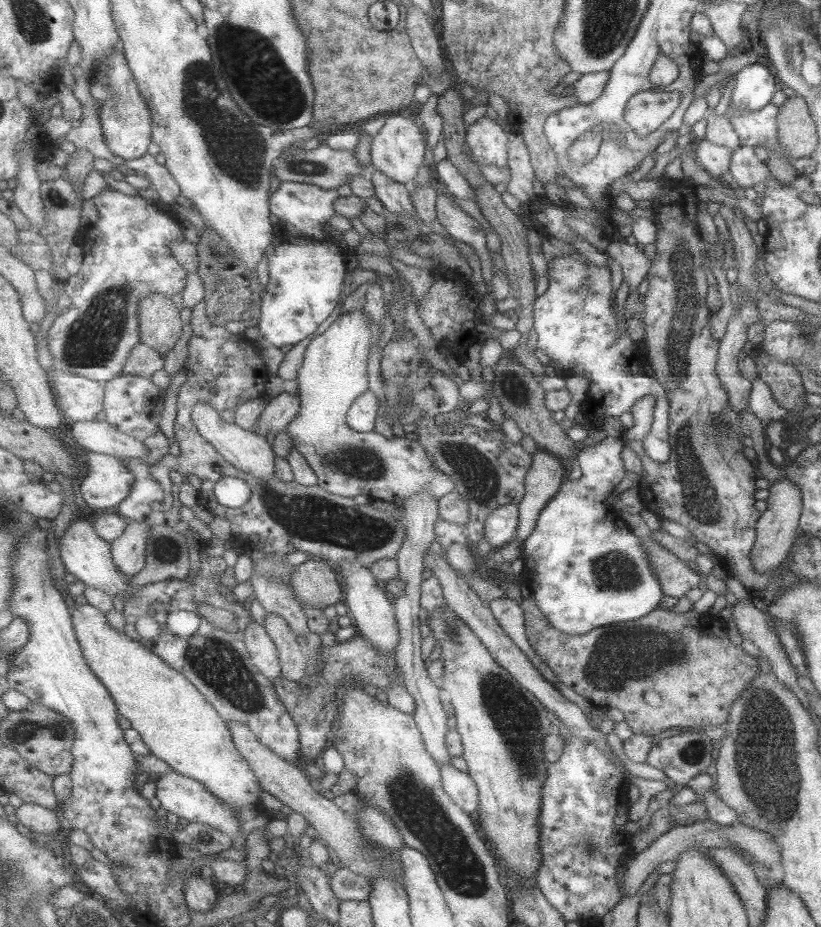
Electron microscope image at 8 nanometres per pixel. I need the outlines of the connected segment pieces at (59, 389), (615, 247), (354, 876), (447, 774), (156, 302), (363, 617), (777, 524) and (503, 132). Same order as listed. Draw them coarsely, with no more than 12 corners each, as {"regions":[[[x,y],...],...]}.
{"regions":[[[51,369],[68,424],[95,420],[106,402],[98,380]],[[610,241],[604,250],[621,267],[628,292],[652,260],[640,246]],[[349,868],[330,878],[341,900],[368,900],[372,879]],[[452,764],[442,768],[446,793],[471,815],[480,811],[477,782]],[[171,296],[141,300],[142,342],[163,357],[183,334]],[[342,563],[345,605],[365,638],[395,655],[394,599],[370,568]],[[799,487],[768,488],[750,560],[756,574],[781,565],[799,531]],[[482,117],[467,128],[472,156],[508,166],[510,131]]]}

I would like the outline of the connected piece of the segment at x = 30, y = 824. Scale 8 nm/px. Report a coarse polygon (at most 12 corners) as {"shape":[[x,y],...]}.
{"shape":[[25,803],[17,820],[33,833],[59,838],[62,817],[52,809]]}

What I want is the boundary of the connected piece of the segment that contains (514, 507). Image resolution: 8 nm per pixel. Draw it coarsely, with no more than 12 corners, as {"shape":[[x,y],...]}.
{"shape":[[519,504],[493,510],[486,541],[495,550],[516,538]]}

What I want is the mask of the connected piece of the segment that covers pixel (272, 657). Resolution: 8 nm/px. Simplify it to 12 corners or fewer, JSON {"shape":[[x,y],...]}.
{"shape":[[251,621],[246,646],[273,682],[282,676],[280,652],[265,626]]}

